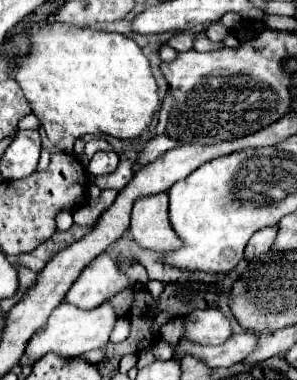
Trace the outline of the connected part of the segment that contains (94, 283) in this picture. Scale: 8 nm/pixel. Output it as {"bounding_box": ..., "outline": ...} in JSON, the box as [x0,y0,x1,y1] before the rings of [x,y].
{"bounding_box":[65,253,127,309],"outline":[[[101,253],[81,271],[81,277],[65,295],[65,301],[81,309],[95,309],[97,305],[127,287],[127,275],[119,271],[117,263],[109,257],[109,253]]]}

